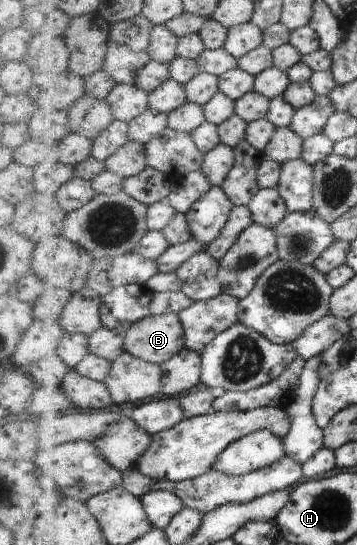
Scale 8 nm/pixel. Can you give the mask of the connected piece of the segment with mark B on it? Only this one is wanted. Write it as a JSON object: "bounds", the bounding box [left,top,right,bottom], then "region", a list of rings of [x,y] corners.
{"bounds":[126,313,188,365],"region":[[[181,313],[155,314],[129,329],[126,350],[163,365],[188,348],[186,333]]]}

